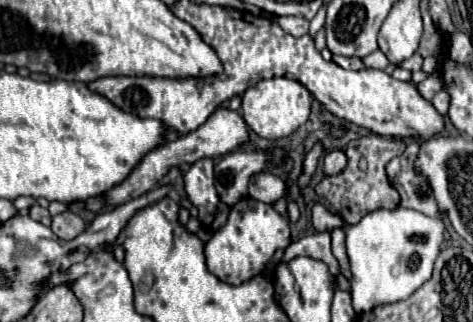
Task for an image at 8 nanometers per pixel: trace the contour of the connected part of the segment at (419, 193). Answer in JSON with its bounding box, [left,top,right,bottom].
[387,142,441,218]

